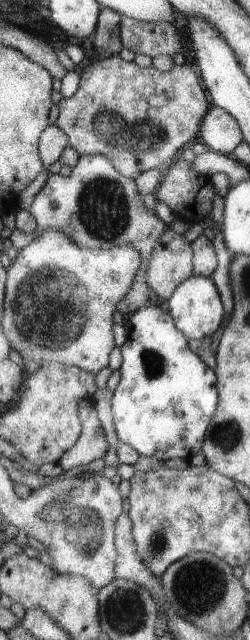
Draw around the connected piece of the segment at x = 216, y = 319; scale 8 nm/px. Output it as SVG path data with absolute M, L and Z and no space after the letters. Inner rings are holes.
M196 274L180 284L174 296L168 301L168 306L168 312L172 315L177 329L189 339L210 338L222 326L225 317L225 308L217 284L210 277Z

